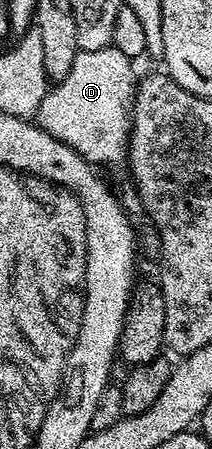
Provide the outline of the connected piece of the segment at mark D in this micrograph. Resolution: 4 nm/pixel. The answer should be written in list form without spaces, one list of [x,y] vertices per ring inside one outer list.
[[[113,47],[78,52],[72,71],[68,71],[62,81],[47,88],[36,123],[45,133],[72,146],[95,166],[114,161],[121,153],[123,156],[124,137],[118,134],[118,121],[129,122],[136,88],[136,76],[130,65],[133,65],[131,58]]]

